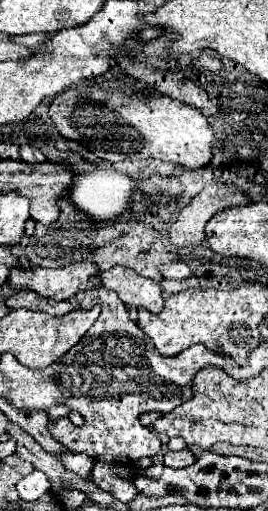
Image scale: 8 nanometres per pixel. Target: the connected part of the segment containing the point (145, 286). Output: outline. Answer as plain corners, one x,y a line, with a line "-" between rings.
114,266
100,274
100,282
104,288
116,290
126,308
148,308
152,312
160,312
164,308
162,298
162,282
136,274
124,266

